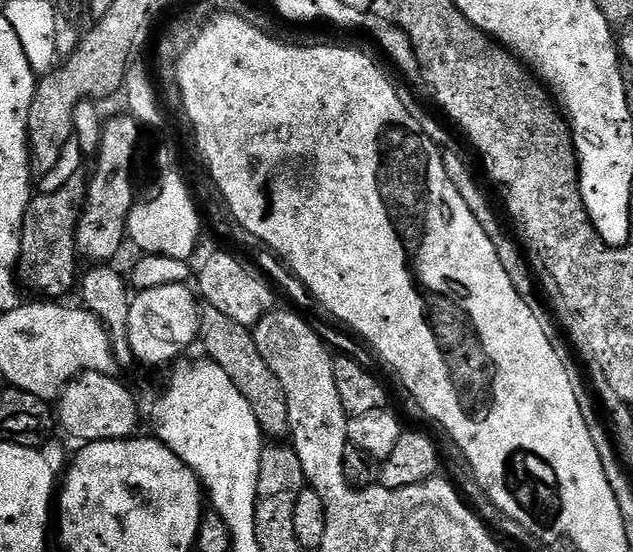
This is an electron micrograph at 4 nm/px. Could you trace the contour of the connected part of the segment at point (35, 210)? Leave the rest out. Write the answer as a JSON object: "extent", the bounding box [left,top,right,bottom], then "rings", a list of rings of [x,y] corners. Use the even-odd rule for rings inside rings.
{"extent":[18,173,88,299],"rings":[[[76,173],[61,189],[53,193],[33,196],[24,216],[24,230],[20,232],[20,264],[18,277],[25,286],[45,293],[48,299],[64,299],[78,285],[76,273],[76,228],[80,222],[80,210],[88,195],[87,176]]]}

